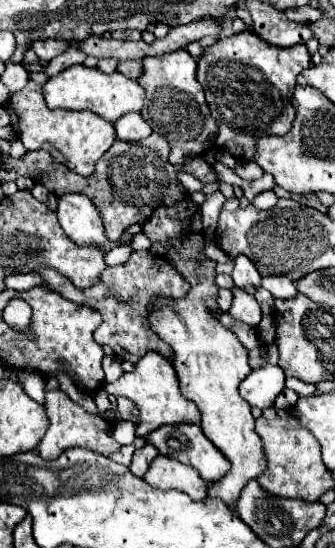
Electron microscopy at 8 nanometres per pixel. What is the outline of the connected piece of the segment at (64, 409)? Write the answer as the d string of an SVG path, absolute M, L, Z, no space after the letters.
M50 390L46 392L46 414L50 418L50 428L46 430L42 442L38 444L38 454L44 460L56 460L64 450L68 448L86 448L92 452L98 452L102 456L110 456L114 450L120 448L120 444L112 438L114 424L98 418L94 414L88 414L82 406L72 402L62 390Z

